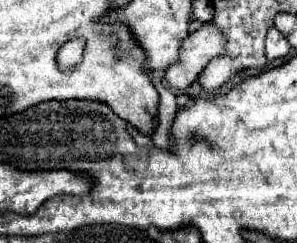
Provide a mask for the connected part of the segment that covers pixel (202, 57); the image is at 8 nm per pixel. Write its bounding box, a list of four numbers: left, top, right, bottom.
[166,25,226,91]

